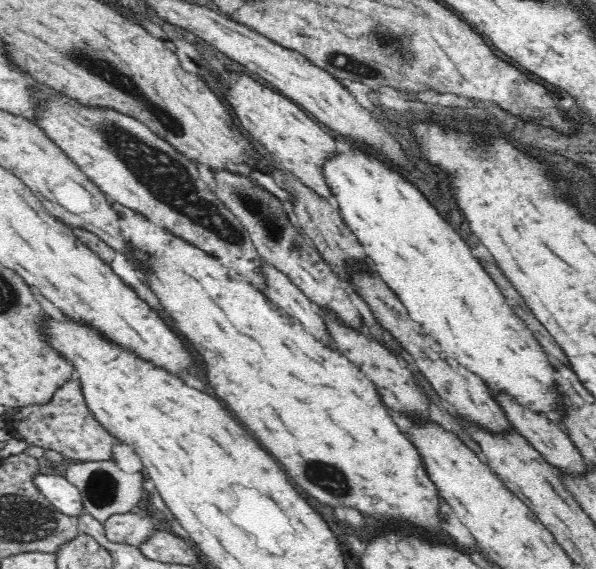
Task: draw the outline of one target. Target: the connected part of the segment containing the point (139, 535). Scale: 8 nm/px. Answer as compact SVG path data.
M136 511L109 516L103 523L105 535L111 543L138 547L153 532L153 521L137 515Z

